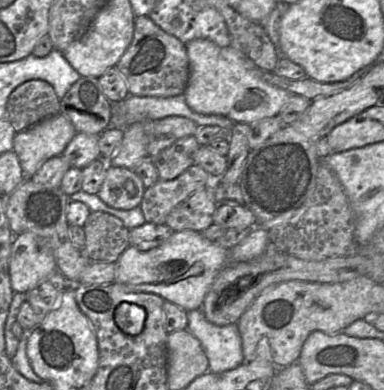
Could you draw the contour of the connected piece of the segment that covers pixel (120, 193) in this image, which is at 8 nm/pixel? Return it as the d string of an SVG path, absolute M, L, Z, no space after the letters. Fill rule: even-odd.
M107 164L105 179L97 195L110 207L130 210L140 206L145 191L134 169Z

